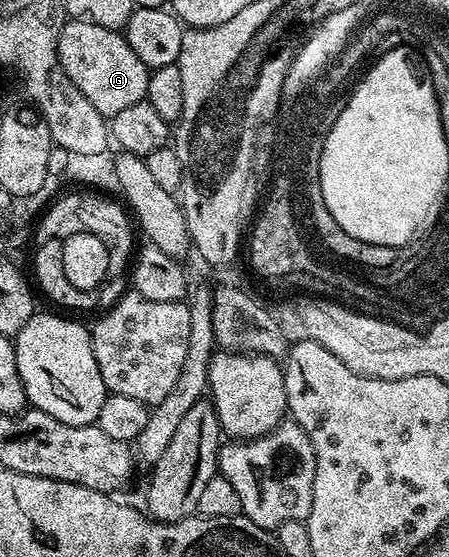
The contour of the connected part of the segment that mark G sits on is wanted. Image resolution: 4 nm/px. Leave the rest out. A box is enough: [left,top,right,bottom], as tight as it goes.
[56,19,150,119]

